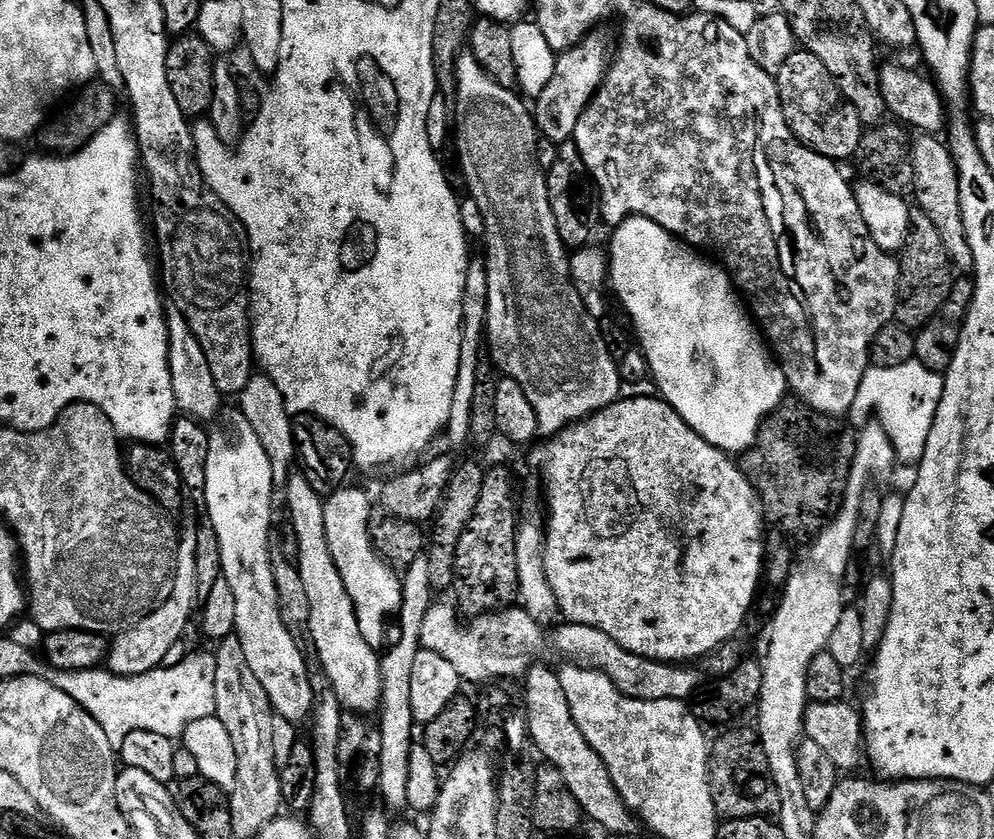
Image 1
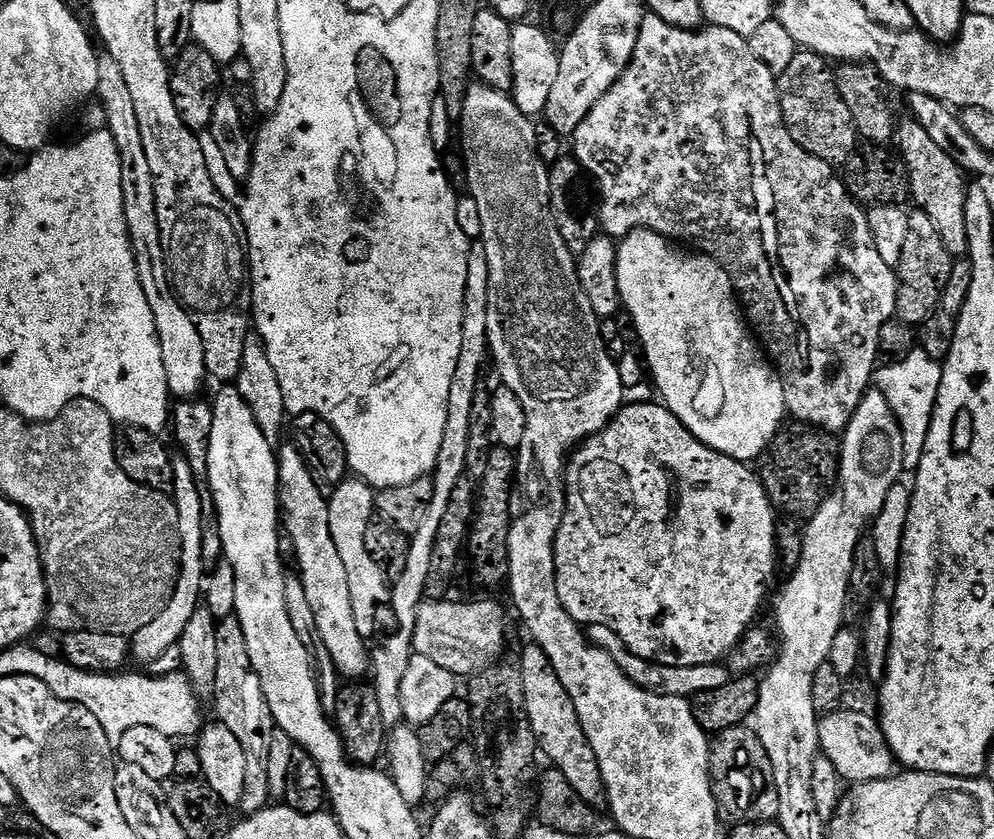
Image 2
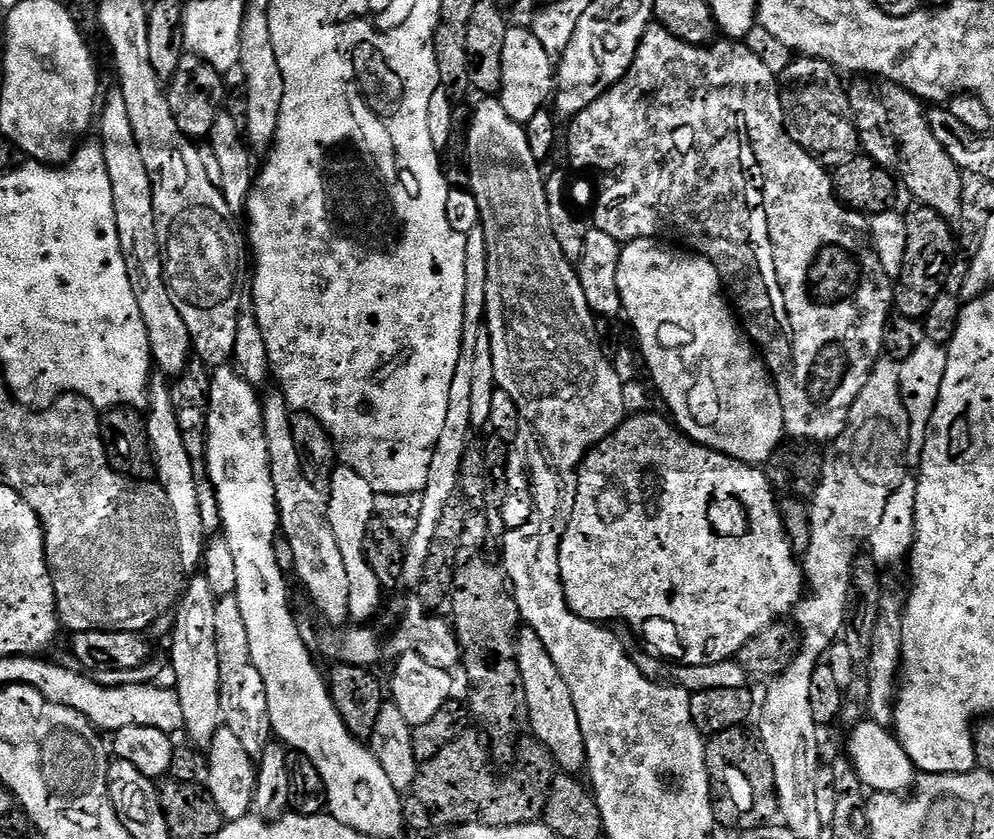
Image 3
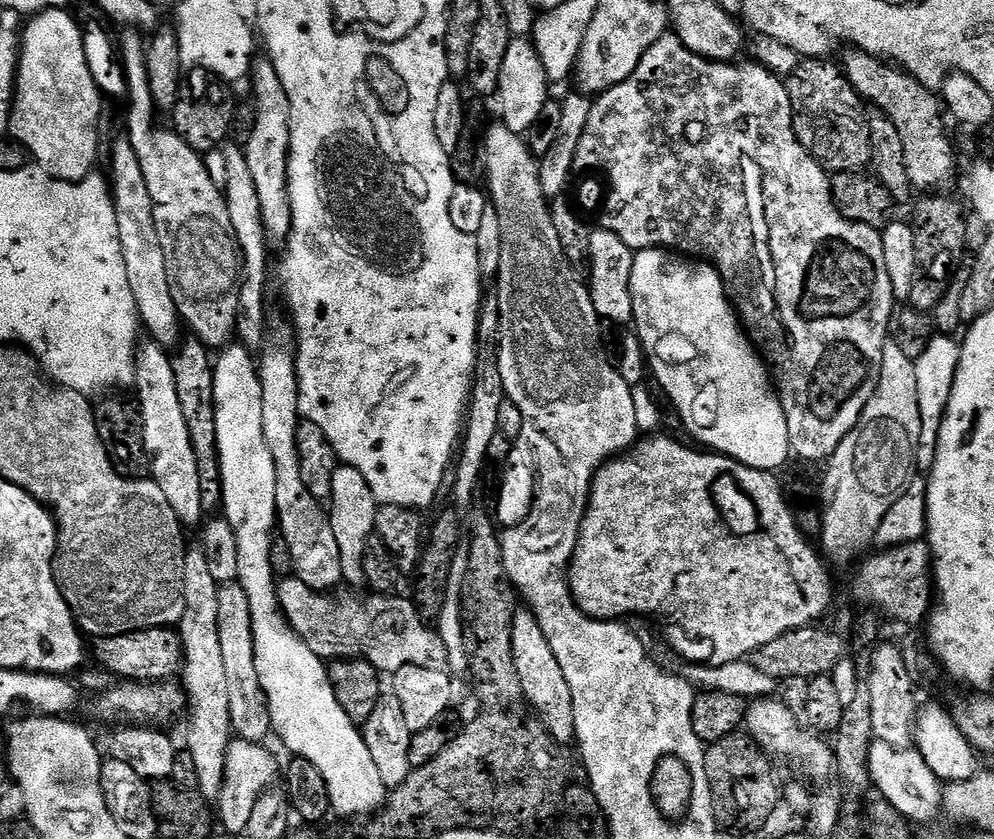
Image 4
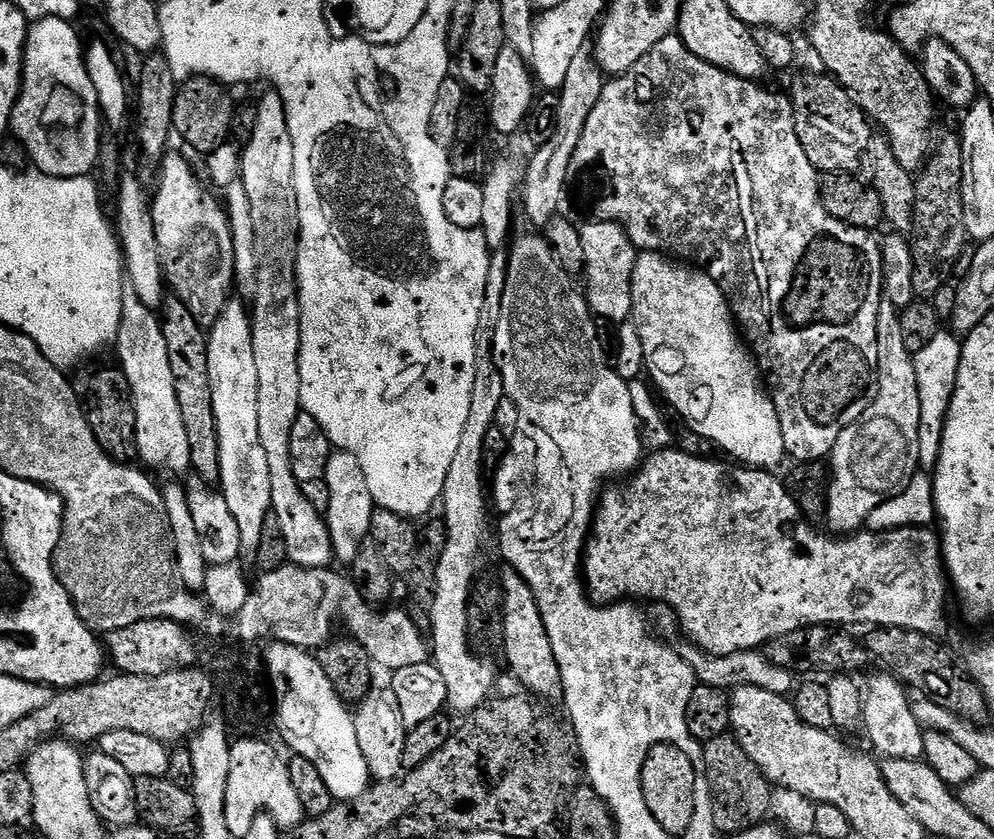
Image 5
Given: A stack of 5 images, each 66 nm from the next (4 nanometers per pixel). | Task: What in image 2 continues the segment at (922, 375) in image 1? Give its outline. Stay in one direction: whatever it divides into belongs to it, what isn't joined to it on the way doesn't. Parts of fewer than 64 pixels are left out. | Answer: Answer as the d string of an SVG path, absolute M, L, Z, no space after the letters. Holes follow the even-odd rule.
M919 350L889 364L892 364L889 368L881 367L875 373L874 384L877 389L883 391L898 418L904 435L904 463L909 469L914 470L920 465L924 453L926 434L930 430L930 422L938 398L938 386L942 382L944 369L941 361L930 358Z

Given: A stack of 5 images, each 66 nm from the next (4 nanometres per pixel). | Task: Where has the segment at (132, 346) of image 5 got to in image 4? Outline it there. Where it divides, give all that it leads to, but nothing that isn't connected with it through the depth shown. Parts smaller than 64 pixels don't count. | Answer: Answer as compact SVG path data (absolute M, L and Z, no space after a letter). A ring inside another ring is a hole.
M141 343L136 349L134 393L136 392L135 399L142 418L150 478L158 486L162 486L162 494L166 494L166 502L174 506L174 514L178 514L181 525L199 525L200 516L205 515L202 486L198 486L198 462L190 446L190 432L186 426L186 418L182 418L182 405L178 403L178 390L174 386L172 356L159 344L147 343Z

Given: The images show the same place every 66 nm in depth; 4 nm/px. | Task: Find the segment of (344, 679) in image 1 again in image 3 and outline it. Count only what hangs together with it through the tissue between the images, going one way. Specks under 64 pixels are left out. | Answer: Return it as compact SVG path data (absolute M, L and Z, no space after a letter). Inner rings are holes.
M273 390L268 397L265 395L262 407L270 474L280 511L280 532L283 539L290 542L290 550L294 550L295 579L304 583L313 606L324 615L326 623L347 625L350 620L350 581L346 565L342 563L342 550L338 550L338 542L334 542L334 530L330 530L325 493L314 490L314 486L306 482L306 474L302 474L302 462L298 458L298 446L294 446L292 433L293 413L284 400L284 393Z

